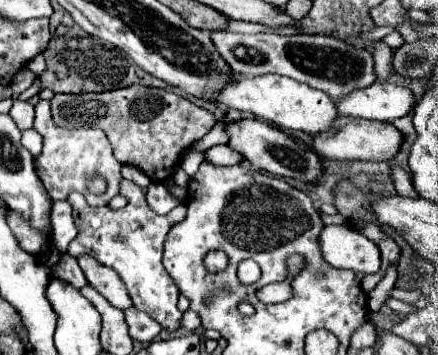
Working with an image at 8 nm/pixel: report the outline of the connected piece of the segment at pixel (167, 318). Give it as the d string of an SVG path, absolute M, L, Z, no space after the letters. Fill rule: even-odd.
M122 181L120 195L128 197L130 203L124 209L112 211L108 207L90 207L80 193L70 193L68 203L72 205L74 223L78 227L76 239L70 243L68 253L72 257L80 255L92 255L98 263L114 269L118 277L124 281L128 295L134 301L134 307L138 311L148 313L152 319L156 319L164 329L176 331L180 329L182 311L178 309L178 287L168 275L168 271L162 265L162 253L164 253L164 239L176 223L180 223L186 217L186 205L178 205L172 209L166 217L158 217L154 211L146 205L144 191L134 185L132 181Z

